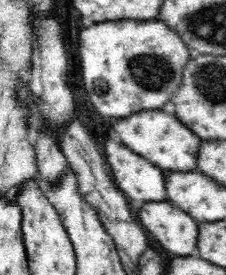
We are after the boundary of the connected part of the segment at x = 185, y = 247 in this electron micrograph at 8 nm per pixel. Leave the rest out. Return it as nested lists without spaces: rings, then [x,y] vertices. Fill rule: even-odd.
[[[169,202],[145,204],[139,210],[139,220],[169,254],[191,256],[197,252],[199,224]]]

